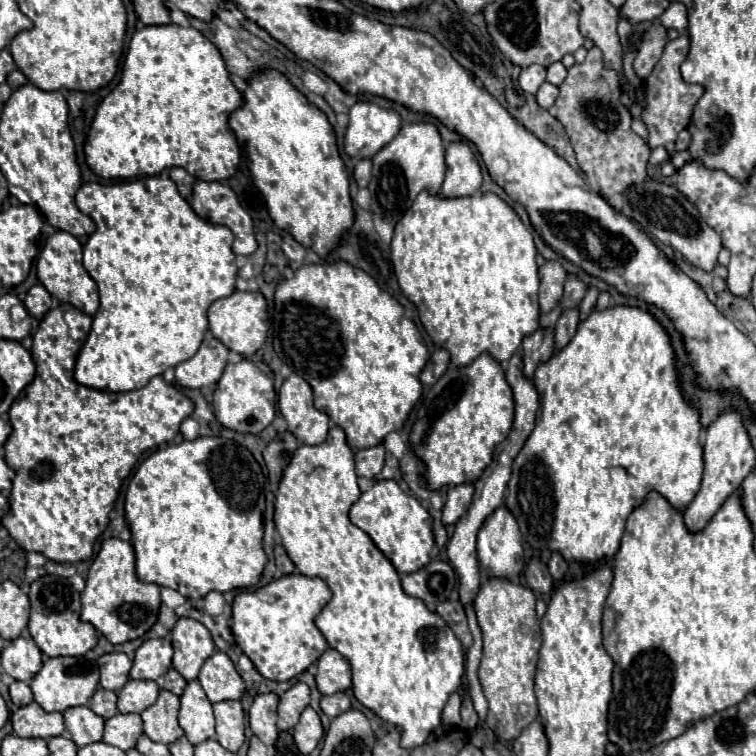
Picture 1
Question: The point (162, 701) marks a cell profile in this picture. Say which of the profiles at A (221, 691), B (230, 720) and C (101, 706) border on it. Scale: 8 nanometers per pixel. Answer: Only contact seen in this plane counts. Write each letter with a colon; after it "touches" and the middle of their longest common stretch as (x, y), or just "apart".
A: apart
B: apart
C: apart

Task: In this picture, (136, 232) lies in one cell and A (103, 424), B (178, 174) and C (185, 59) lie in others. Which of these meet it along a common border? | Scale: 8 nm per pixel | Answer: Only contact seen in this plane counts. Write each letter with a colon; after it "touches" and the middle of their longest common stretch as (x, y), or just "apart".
A: touches (100, 389)
B: touches (177, 188)
C: touches (140, 176)

